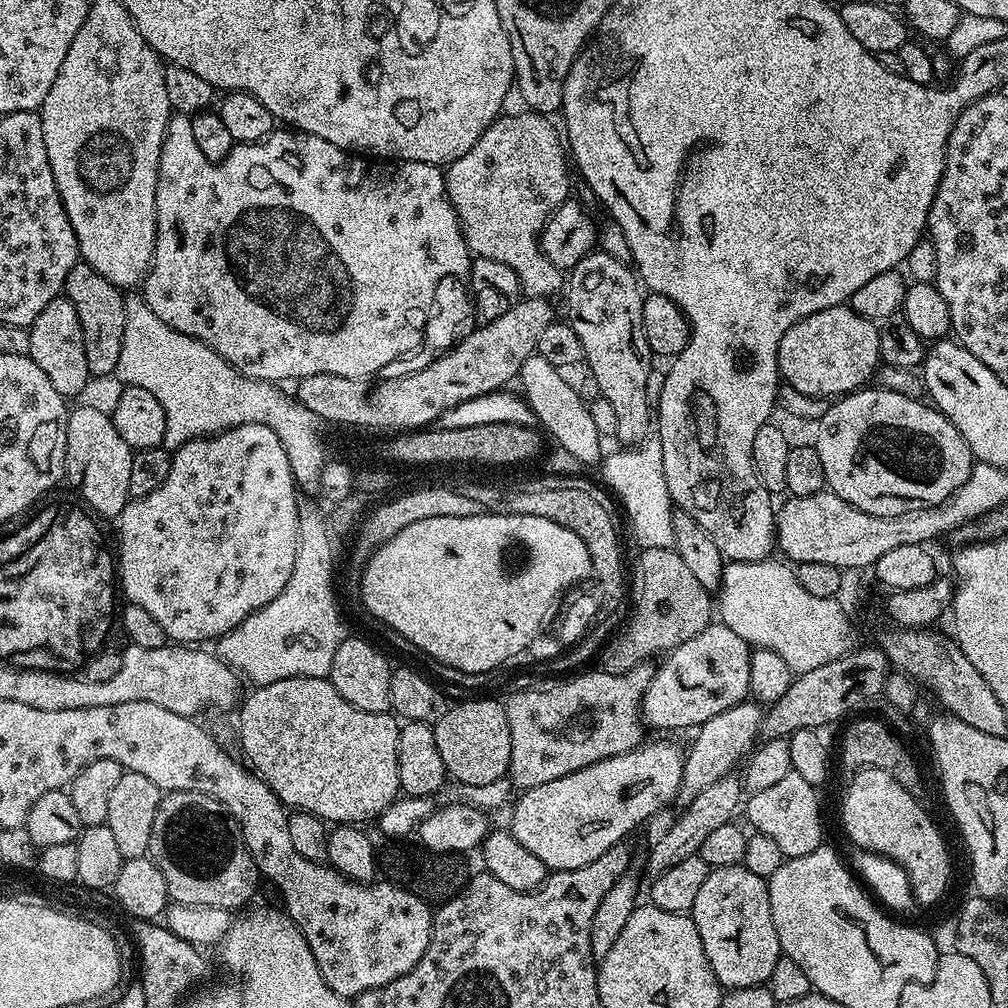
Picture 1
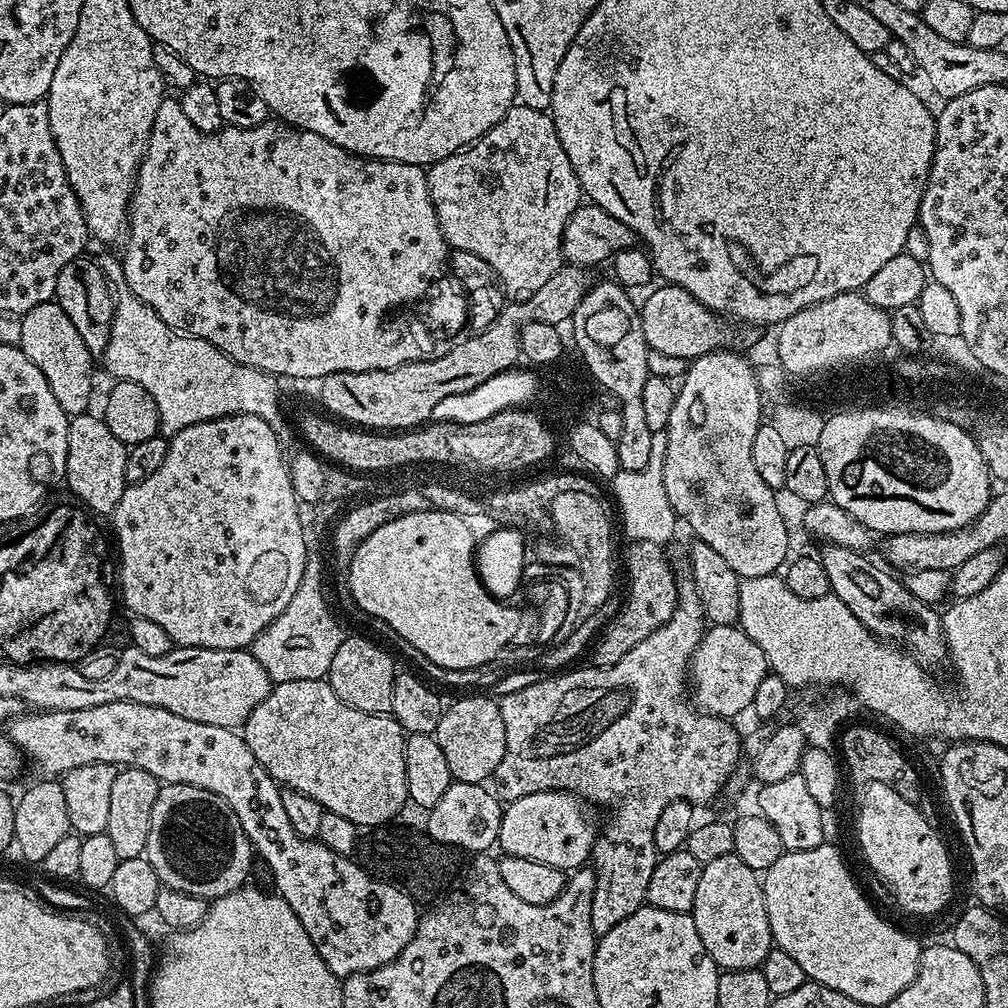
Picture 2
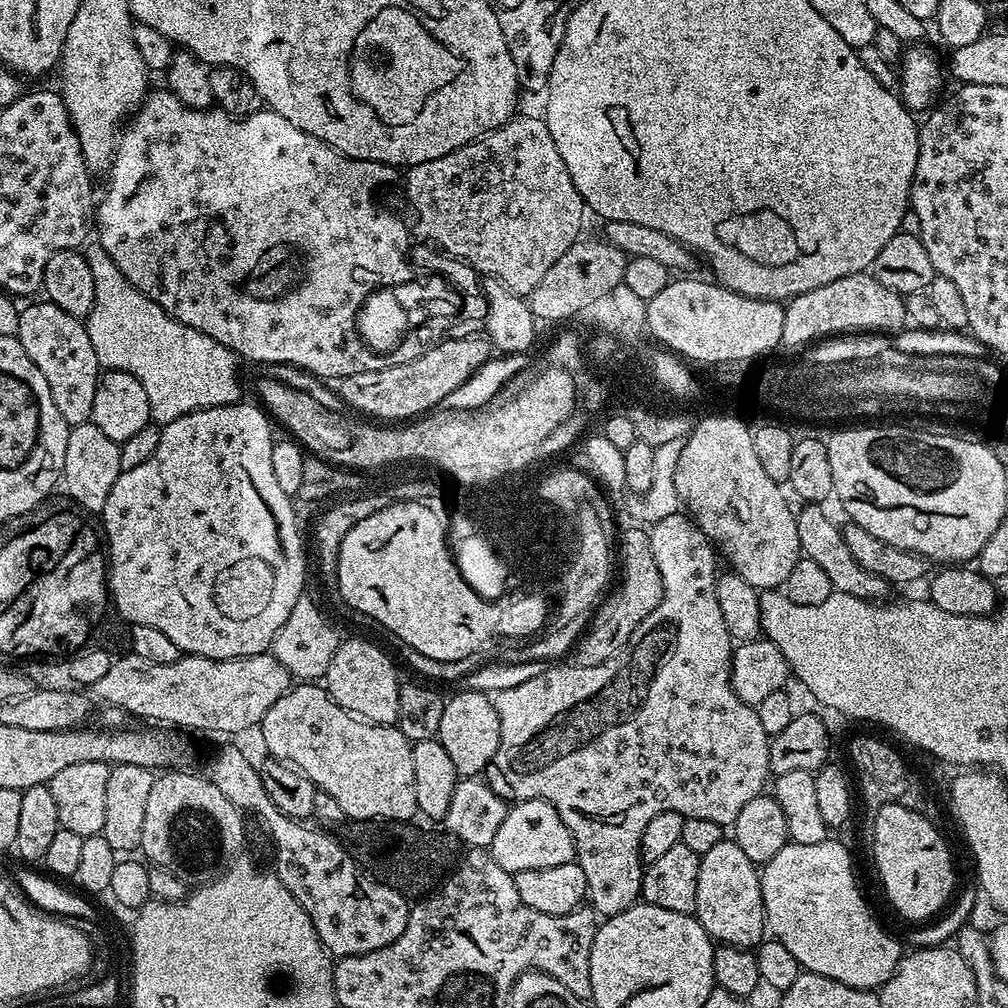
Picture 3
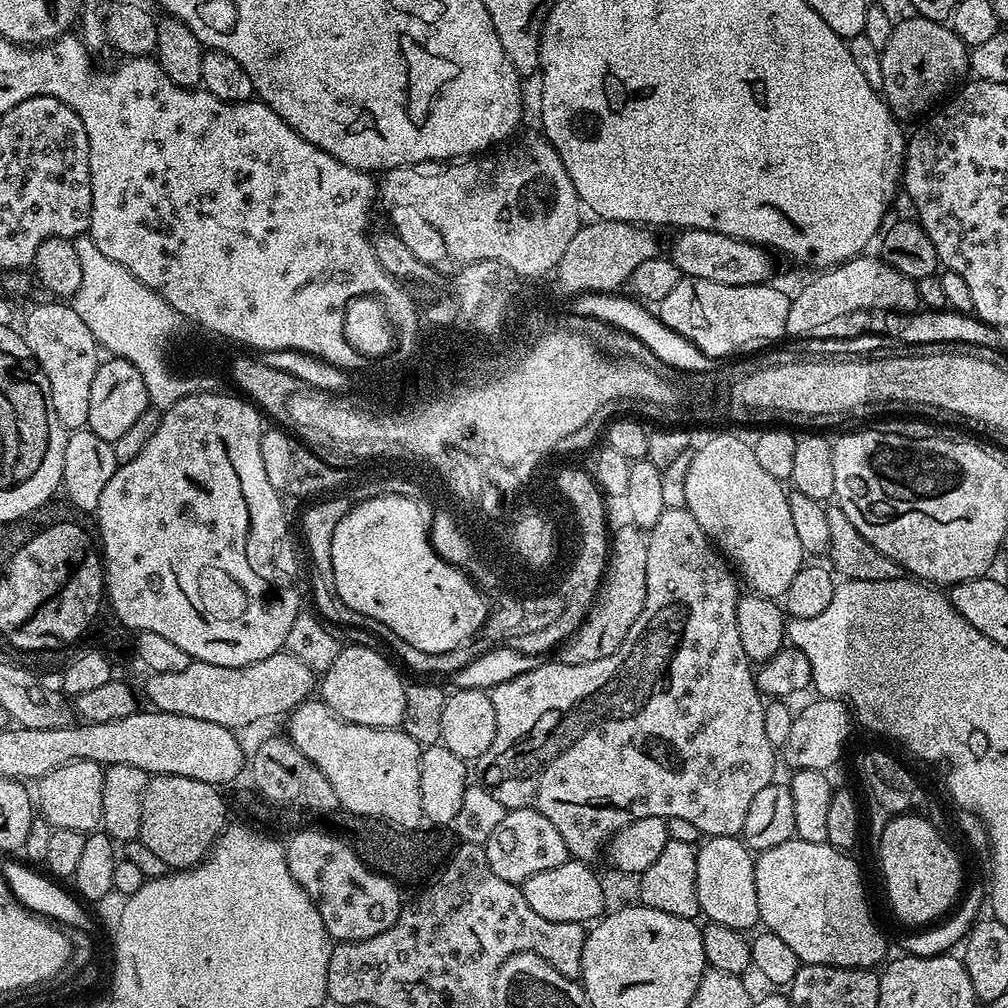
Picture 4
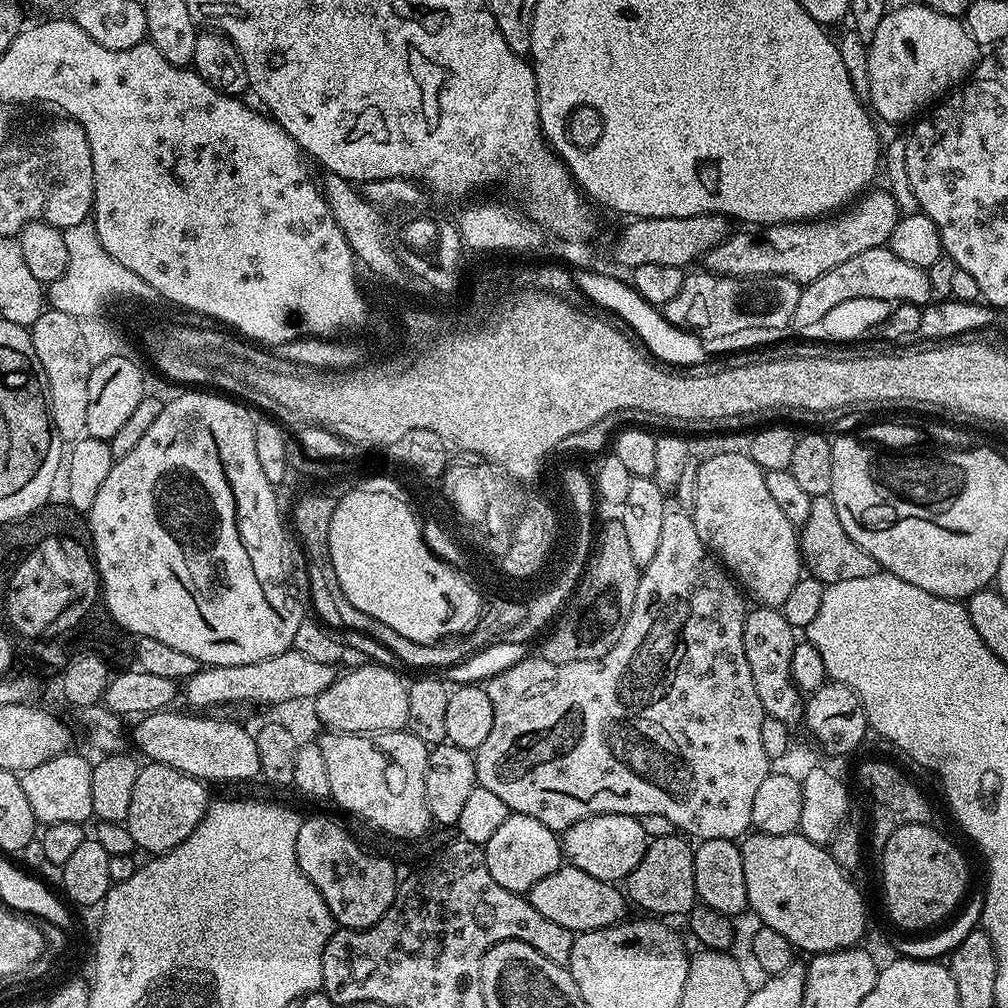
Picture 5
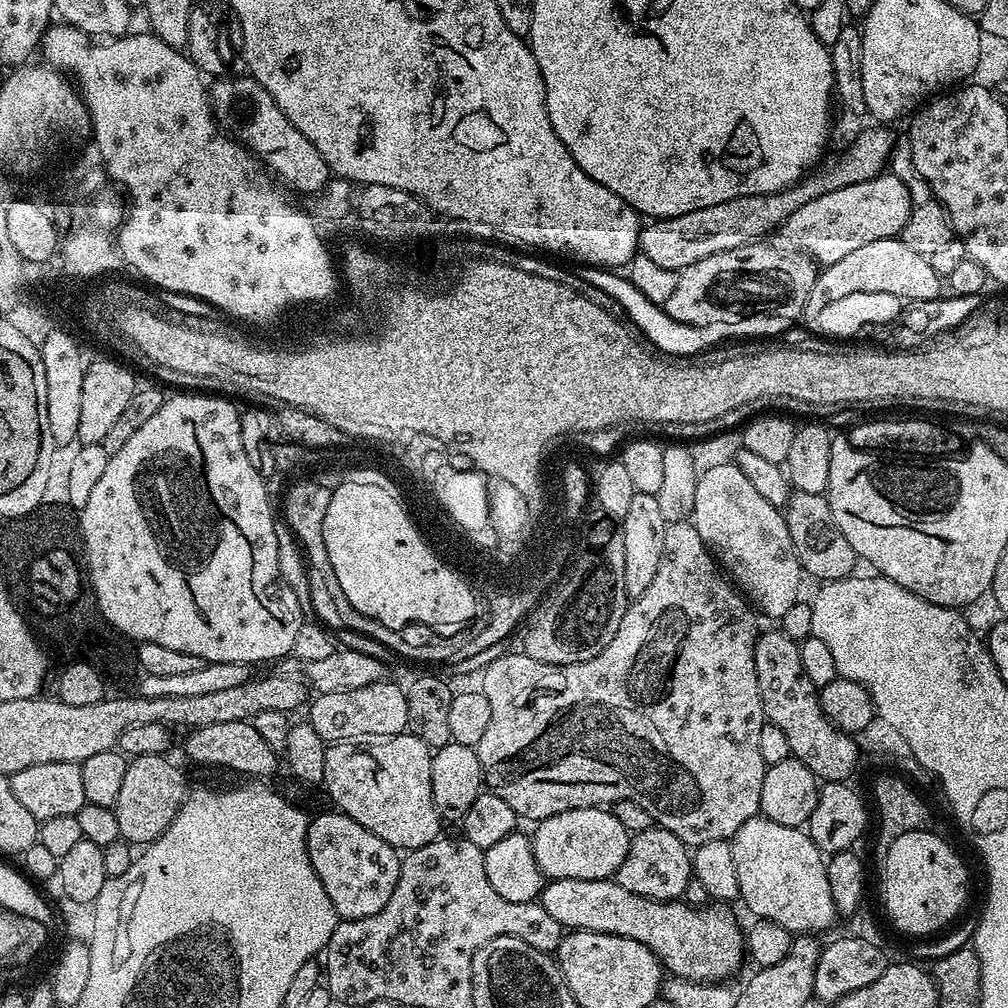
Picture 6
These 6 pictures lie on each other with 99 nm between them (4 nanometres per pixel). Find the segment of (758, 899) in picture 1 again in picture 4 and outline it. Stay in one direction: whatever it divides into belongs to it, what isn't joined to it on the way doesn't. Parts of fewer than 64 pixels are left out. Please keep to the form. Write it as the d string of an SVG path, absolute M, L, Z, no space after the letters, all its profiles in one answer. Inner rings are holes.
M710 836L696 848L696 897L701 913L711 922L747 933L760 924L758 890L754 890L756 861L743 839Z

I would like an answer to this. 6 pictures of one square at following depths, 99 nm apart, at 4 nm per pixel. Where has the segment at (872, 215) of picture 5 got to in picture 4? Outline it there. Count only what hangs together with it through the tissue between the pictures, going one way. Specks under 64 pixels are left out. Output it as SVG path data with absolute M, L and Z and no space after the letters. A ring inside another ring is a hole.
M686 228L675 233L670 259L678 266L681 276L706 278L706 282L718 282L722 286L750 286L766 284L772 277L772 256L769 249L739 240L726 234Z

